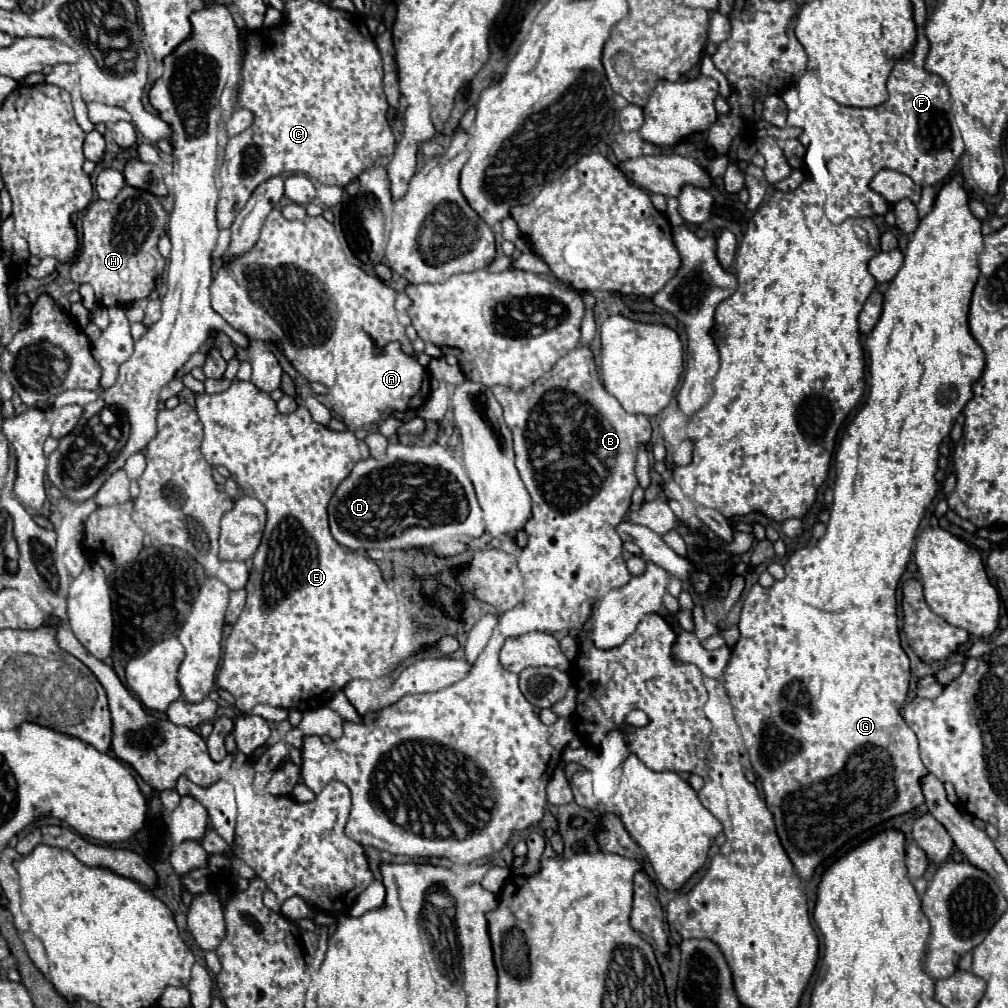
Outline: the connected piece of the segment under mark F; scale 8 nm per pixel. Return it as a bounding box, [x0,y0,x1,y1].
[792,31,965,223]

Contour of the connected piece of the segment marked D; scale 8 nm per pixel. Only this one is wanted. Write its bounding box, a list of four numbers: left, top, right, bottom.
[329,441,485,551]

